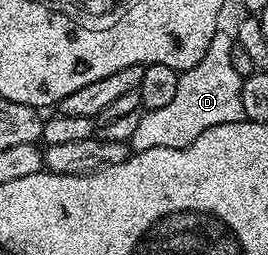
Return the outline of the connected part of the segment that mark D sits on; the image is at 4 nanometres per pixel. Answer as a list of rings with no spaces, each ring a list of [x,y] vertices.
[[[226,29],[216,31],[213,41],[209,41],[209,49],[205,49],[205,57],[193,65],[193,69],[182,72],[177,81],[177,94],[165,109],[144,111],[137,129],[133,129],[129,140],[132,152],[145,149],[177,149],[188,147],[205,129],[213,129],[213,125],[229,125],[240,123],[243,117],[241,105],[241,89],[244,78],[233,69],[233,49],[236,40]]]

